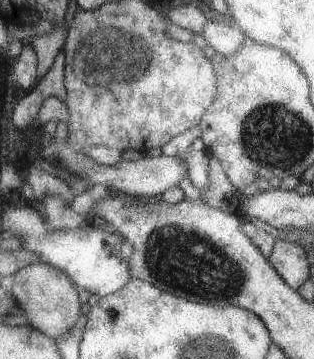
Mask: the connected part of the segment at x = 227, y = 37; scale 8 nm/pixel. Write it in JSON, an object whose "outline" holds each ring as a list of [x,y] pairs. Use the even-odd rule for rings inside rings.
{"outline":[[[214,16],[210,17],[201,33],[217,54],[229,57],[233,55],[245,41],[239,26],[234,23],[225,22],[224,19]]]}

